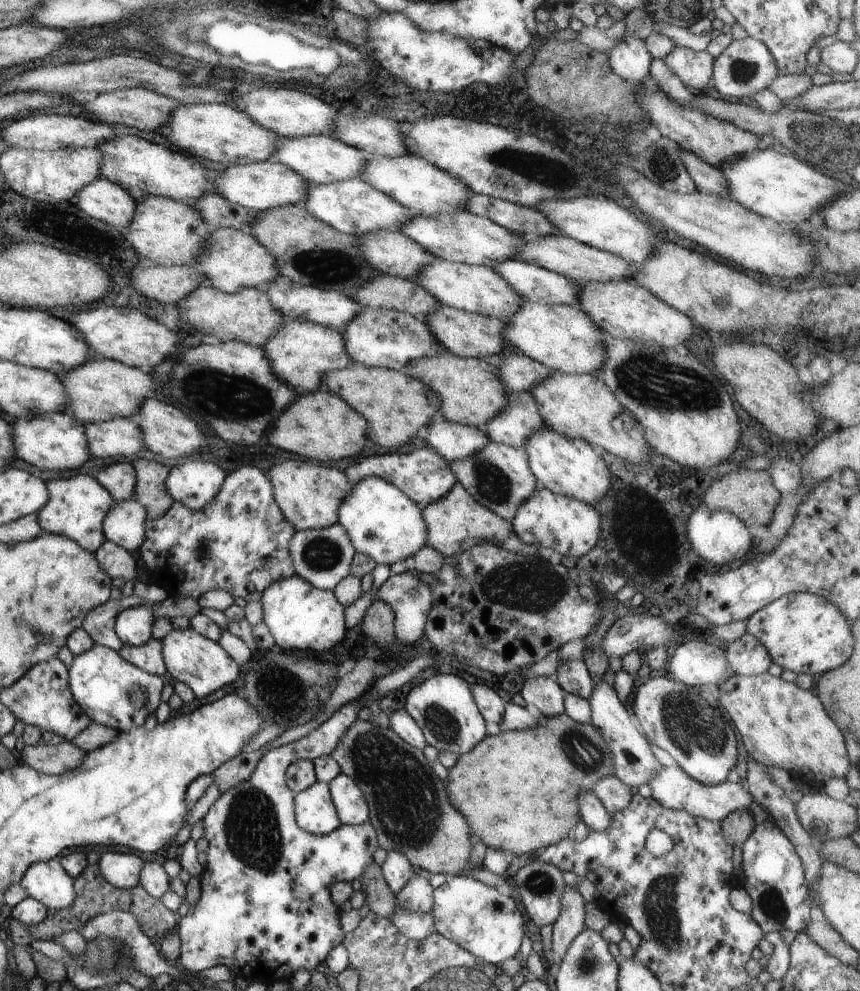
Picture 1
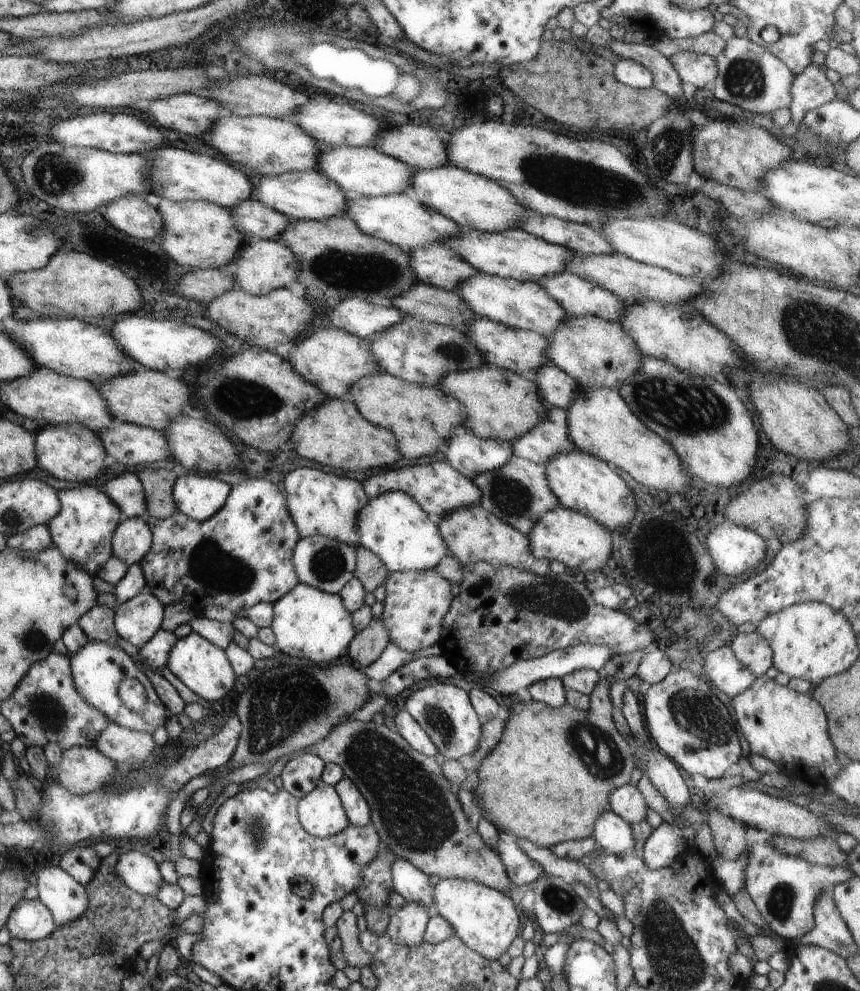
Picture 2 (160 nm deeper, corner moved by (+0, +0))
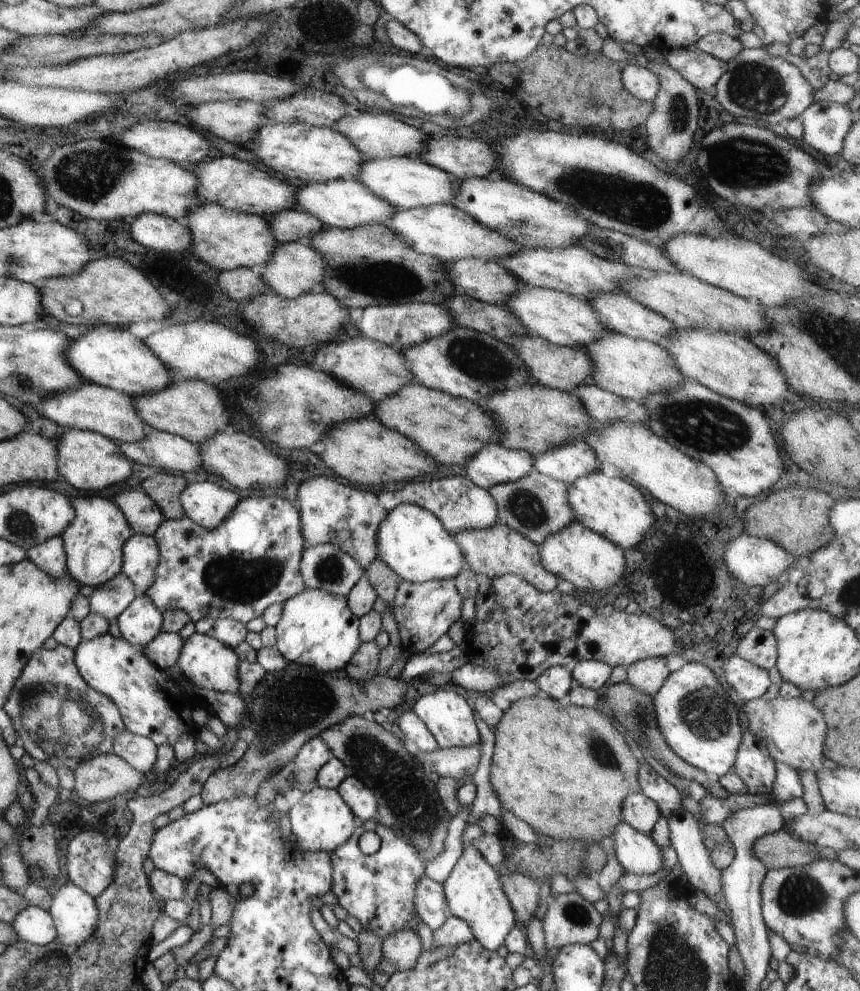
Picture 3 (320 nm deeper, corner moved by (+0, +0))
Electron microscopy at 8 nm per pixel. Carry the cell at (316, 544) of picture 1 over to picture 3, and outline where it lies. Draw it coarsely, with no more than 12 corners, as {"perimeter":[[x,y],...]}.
{"perimeter":[[334,544],[305,548],[305,589],[346,597],[364,571]]}

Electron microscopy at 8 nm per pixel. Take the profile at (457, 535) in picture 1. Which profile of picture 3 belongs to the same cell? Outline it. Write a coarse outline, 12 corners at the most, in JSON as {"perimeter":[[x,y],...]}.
{"perimeter":[[500,524],[454,534],[474,574],[557,590],[539,546]]}

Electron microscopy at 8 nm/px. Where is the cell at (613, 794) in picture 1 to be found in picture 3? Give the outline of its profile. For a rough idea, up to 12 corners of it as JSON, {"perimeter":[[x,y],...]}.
{"perimeter":[[642,793],[622,800],[622,818],[634,830],[651,834],[658,806]]}

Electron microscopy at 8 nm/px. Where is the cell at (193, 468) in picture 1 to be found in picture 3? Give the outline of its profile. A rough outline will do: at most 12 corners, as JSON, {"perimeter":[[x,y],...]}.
{"perimeter":[[212,482],[179,497],[185,517],[214,530],[240,496]]}

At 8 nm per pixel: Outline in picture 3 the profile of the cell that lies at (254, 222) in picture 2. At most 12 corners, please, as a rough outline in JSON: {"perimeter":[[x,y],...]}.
{"perimeter":[[284,210],[267,221],[278,243],[310,245],[325,228],[316,216]]}

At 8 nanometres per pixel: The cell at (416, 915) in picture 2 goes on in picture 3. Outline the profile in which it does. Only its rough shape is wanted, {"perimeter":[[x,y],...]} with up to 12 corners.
{"perimeter":[[409,929],[386,936],[384,960],[397,972],[415,969],[423,951]]}

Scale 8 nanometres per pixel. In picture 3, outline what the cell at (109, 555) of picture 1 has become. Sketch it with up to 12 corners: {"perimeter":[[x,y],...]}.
{"perimeter":[[122,573],[96,587],[90,611],[104,616],[121,637],[116,618],[137,598]]}

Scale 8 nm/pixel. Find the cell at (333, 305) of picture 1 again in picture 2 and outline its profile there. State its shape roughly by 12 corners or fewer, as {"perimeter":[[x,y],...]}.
{"perimeter":[[344,299],[334,327],[366,340],[406,316],[392,303]]}

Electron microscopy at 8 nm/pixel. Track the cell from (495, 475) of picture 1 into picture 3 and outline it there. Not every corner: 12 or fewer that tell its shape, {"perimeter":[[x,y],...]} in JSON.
{"perimeter":[[534,469],[487,492],[497,524],[538,546],[575,520],[568,485]]}

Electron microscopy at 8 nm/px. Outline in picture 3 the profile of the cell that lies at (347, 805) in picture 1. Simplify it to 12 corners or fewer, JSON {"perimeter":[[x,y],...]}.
{"perimeter":[[348,774],[336,790],[356,818],[376,818],[378,798]]}

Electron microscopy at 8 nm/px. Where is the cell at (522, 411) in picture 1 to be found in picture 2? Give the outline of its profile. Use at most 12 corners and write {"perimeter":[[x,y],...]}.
{"perimeter":[[547,408],[538,426],[512,444],[514,455],[546,465],[576,448],[567,412]]}

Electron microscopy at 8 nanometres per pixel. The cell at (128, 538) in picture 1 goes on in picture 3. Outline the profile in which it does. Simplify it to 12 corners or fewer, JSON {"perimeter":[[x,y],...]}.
{"perimeter":[[133,534],[121,572],[146,595],[160,554],[153,536]]}

